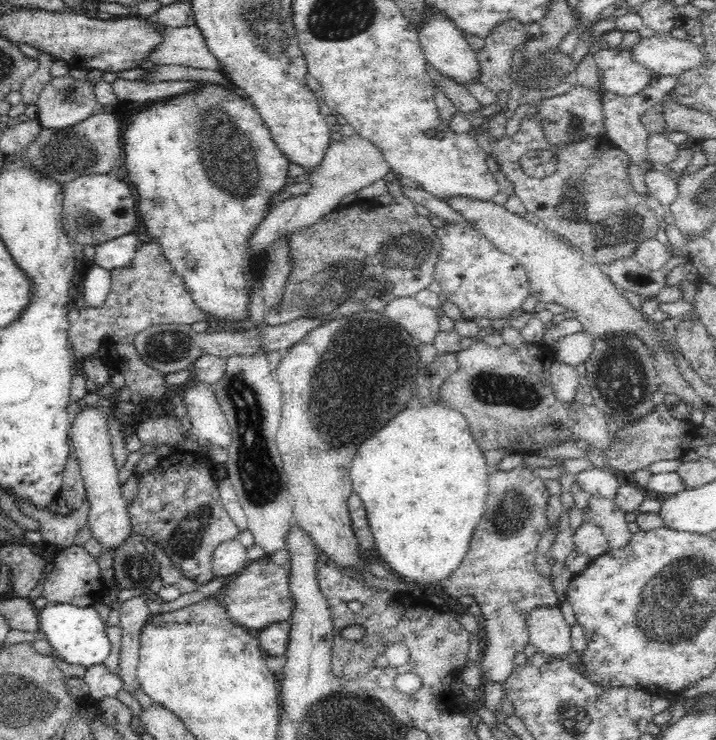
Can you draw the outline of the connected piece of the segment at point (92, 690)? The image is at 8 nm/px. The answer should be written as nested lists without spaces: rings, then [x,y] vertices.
[[[103,663],[89,666],[83,678],[88,685],[88,696],[101,701],[108,696],[116,696],[122,690],[123,682],[118,675]]]

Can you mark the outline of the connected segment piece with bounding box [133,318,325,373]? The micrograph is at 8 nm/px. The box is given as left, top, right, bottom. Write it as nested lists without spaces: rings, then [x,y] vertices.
[[[300,318],[282,325],[267,325],[260,331],[228,331],[198,333],[192,330],[190,325],[184,324],[158,324],[142,330],[135,336],[133,345],[143,363],[155,368],[157,371],[169,373],[178,370],[191,369],[191,365],[204,354],[218,356],[226,359],[232,354],[252,356],[258,352],[271,354],[274,351],[281,353],[282,359],[288,354],[292,346],[296,346],[300,340],[304,340],[305,334],[322,327],[325,324],[320,319]]]

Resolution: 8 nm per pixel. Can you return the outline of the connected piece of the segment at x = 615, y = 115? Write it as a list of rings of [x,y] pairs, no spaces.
[[[654,75],[646,84],[644,90],[640,90],[638,94],[634,96],[619,96],[612,92],[602,93],[600,100],[602,101],[602,110],[604,113],[604,126],[606,127],[607,136],[618,148],[621,148],[630,158],[632,163],[637,164],[645,172],[650,169],[654,169],[650,163],[652,163],[647,157],[647,138],[648,131],[644,127],[644,123],[640,121],[642,114],[644,114],[648,108],[656,106],[663,101],[666,94],[677,86],[679,77],[676,75]]]

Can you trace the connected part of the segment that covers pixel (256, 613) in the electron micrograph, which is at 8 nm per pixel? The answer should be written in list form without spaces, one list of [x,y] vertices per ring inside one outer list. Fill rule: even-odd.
[[[265,557],[249,562],[244,571],[227,581],[225,587],[213,596],[223,594],[223,603],[227,608],[228,618],[238,626],[257,632],[275,622],[291,622],[293,598],[289,589],[289,569],[287,566],[274,564]]]

